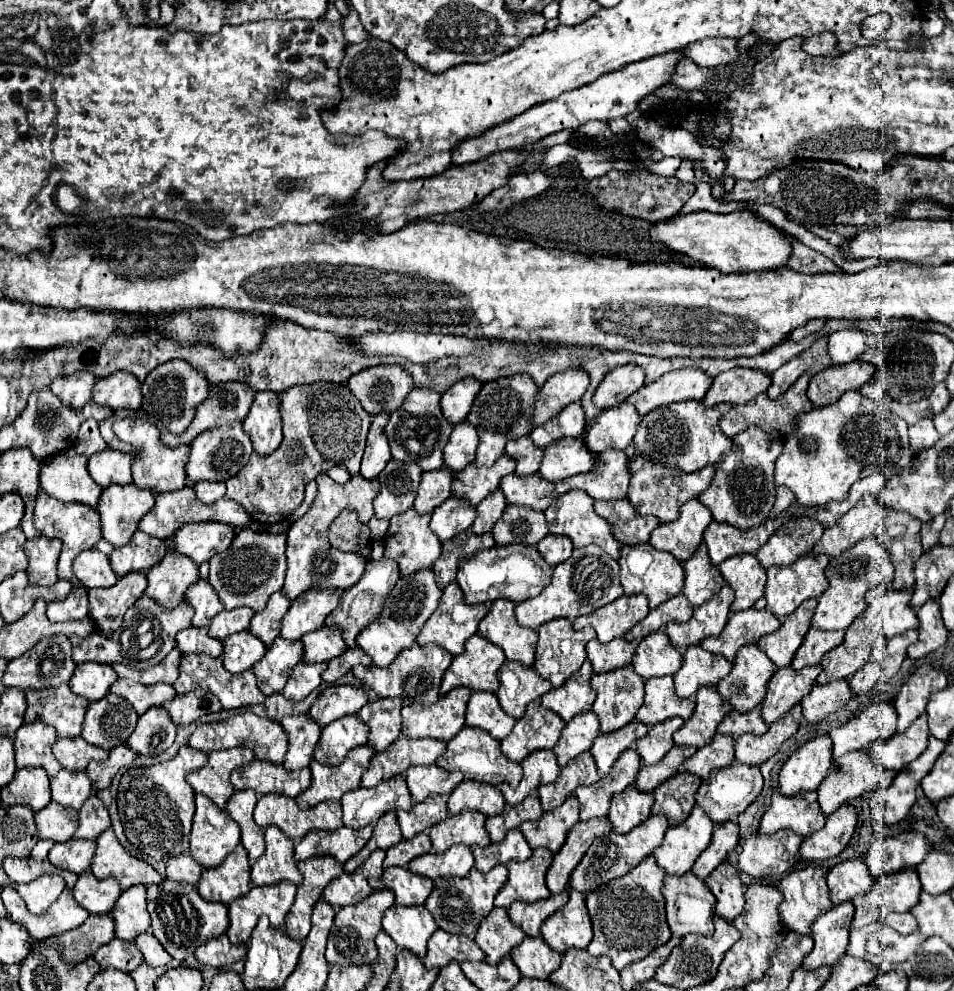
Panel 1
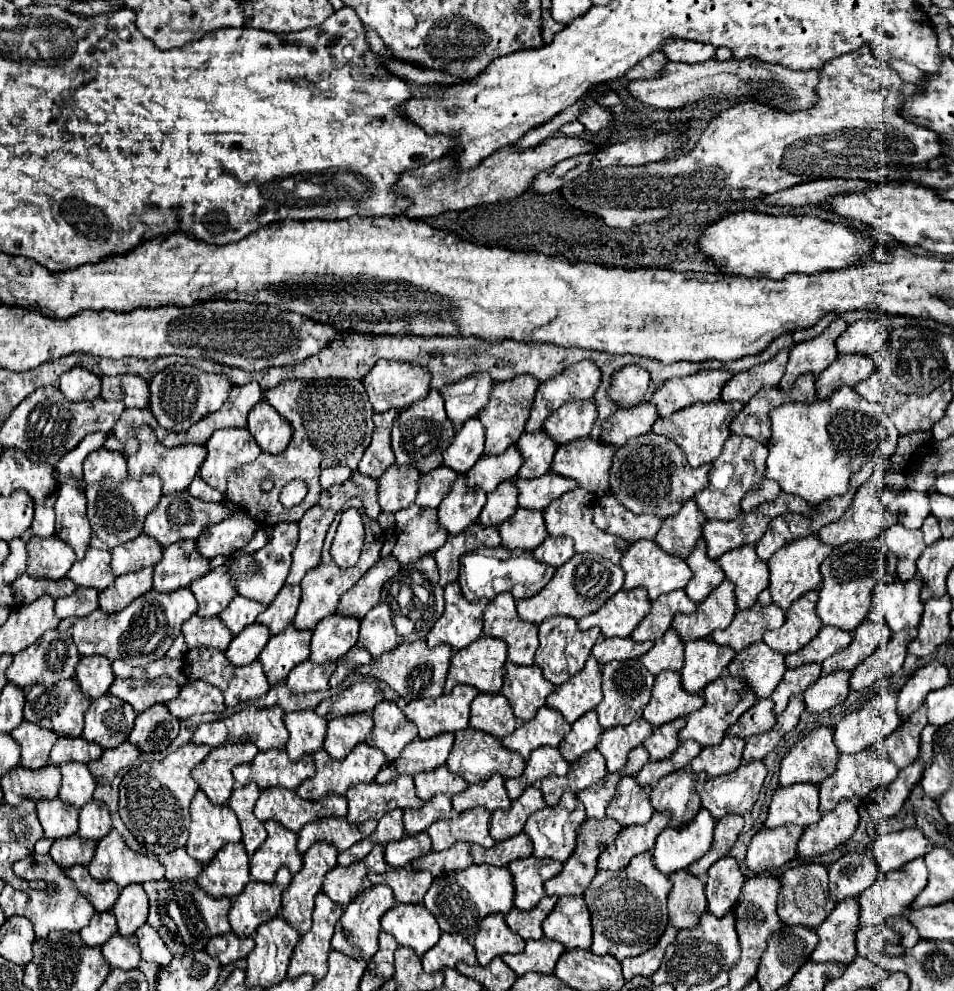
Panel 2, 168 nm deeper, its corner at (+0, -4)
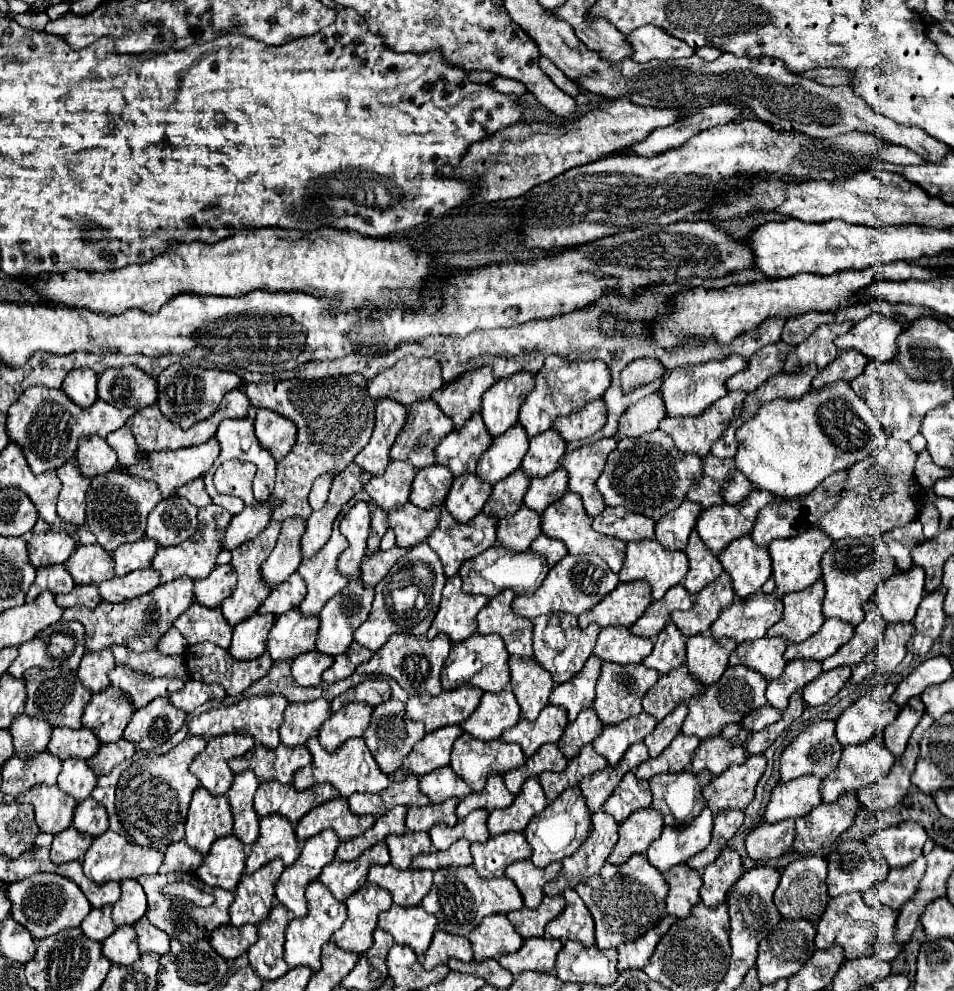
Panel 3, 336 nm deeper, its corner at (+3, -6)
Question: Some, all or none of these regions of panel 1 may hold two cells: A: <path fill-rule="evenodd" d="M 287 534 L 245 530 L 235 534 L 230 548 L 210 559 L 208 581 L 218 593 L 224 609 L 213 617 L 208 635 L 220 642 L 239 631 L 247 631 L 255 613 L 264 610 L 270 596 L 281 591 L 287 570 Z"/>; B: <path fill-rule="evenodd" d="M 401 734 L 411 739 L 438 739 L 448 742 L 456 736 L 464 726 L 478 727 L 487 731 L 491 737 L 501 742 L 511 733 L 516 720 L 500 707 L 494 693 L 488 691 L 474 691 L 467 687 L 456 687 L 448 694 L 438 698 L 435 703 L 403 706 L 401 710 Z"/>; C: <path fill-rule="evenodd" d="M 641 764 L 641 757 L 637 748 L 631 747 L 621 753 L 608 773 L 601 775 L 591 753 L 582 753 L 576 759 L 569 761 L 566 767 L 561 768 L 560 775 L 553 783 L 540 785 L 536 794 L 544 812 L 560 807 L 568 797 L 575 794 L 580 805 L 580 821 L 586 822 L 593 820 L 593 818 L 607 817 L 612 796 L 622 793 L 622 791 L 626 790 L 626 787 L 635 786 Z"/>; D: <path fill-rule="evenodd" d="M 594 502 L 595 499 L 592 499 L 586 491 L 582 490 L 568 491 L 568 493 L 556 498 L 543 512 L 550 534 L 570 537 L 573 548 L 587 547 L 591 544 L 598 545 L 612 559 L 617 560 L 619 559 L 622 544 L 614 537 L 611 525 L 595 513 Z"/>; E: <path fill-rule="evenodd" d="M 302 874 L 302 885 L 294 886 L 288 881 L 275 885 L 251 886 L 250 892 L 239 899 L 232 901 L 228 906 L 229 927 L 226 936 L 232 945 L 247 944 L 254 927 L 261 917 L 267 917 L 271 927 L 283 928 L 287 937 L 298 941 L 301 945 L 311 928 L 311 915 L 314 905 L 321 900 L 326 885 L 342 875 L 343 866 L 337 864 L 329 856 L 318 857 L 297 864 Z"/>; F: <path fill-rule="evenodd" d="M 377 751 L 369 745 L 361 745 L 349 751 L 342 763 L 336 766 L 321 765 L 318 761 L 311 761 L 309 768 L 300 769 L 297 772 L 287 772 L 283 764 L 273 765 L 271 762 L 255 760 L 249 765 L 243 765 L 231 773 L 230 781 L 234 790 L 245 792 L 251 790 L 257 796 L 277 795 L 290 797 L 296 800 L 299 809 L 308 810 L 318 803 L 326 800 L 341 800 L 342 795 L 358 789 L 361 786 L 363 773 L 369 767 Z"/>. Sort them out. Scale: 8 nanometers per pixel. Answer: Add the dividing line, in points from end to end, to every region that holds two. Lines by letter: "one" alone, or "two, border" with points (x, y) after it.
A: two, border (224, 609), (246, 606), (254, 613)
B: two, border (473, 692), (466, 703), (464, 713), (465, 725)
C: two, border (602, 775), (596, 782), (578, 786), (574, 790), (575, 793)
D: one
E: two, border (297, 886), (290, 907), (283, 927)
F: two, border (309, 767), (309, 786), (295, 799)

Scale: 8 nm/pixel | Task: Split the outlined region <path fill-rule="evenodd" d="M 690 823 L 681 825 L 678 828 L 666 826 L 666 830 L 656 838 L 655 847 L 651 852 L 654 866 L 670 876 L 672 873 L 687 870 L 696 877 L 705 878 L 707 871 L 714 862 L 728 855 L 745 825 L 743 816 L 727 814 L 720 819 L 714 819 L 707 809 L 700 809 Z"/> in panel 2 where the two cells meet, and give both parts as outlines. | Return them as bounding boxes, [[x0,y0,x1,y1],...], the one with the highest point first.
[[651,809,716,875],[687,814,745,878]]

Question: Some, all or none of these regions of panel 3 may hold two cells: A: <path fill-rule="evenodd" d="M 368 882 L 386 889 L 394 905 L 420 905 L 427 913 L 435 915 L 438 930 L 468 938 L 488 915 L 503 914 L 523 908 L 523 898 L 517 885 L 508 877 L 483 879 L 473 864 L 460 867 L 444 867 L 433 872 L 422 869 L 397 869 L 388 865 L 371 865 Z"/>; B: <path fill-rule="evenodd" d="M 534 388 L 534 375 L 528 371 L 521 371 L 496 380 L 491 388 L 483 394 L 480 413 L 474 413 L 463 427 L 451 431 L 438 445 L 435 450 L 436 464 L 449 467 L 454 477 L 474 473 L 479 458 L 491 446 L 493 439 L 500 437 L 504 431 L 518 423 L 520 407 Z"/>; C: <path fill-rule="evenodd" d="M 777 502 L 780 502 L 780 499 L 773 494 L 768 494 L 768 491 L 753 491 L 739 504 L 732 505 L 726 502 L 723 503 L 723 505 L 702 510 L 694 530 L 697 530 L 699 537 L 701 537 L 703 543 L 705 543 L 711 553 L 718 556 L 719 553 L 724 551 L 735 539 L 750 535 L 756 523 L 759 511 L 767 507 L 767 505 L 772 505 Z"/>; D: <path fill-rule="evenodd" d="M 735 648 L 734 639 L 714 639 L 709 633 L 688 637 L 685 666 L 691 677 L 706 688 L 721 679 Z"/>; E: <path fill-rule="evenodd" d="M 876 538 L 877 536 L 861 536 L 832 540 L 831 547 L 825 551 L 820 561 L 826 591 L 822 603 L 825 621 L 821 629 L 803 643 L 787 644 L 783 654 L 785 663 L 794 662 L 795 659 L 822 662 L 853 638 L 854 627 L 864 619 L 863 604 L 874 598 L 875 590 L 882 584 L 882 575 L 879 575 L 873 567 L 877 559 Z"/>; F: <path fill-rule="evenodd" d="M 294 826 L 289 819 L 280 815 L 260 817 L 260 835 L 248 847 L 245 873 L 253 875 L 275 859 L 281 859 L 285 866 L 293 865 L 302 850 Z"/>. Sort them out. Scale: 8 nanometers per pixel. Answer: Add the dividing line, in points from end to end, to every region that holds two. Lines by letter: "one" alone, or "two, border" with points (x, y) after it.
A: two, border (434, 872), (430, 889), (422, 897), (420, 904)
B: two, border (480, 413), (484, 427), (492, 439)
C: one
D: one
E: two, border (826, 618), (836, 617), (845, 620), (853, 628)
F: one

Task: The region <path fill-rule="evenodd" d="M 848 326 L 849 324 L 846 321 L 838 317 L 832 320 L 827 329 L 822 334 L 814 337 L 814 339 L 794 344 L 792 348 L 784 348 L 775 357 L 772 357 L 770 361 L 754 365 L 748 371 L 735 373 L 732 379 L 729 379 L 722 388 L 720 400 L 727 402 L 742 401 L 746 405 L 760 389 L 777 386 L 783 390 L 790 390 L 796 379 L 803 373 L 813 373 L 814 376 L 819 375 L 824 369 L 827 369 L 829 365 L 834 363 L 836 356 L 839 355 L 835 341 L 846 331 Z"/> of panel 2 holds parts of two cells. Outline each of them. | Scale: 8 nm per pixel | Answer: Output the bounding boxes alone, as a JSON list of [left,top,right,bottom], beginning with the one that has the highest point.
[[780,317,849,390],[720,348,790,405]]

